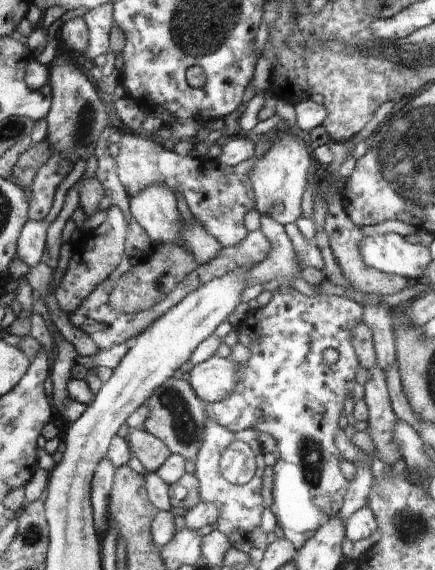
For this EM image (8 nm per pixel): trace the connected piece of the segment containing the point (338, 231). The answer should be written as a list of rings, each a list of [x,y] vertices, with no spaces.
[[[324,180],[325,194],[328,198],[328,214],[325,218],[325,231],[329,240],[330,248],[332,249],[334,258],[340,265],[340,270],[345,275],[345,279],[350,287],[355,291],[363,293],[374,293],[378,296],[390,296],[390,294],[396,294],[400,290],[404,290],[410,284],[407,278],[388,274],[378,270],[377,268],[368,266],[361,255],[361,240],[364,237],[364,230],[361,230],[358,225],[352,222],[352,219],[348,216],[348,213],[344,210],[343,201],[341,200],[341,186],[337,182],[330,182]]]

